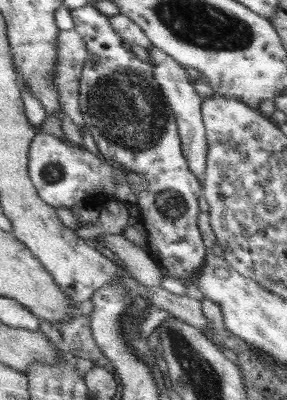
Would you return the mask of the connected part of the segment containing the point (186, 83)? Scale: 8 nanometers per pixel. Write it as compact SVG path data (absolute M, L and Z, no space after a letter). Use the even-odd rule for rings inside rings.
M152 46L148 50L148 62L152 63L152 68L155 69L155 80L159 81L160 88L163 89L164 96L167 97L171 111L175 115L178 135L182 141L183 154L187 158L188 167L202 184L205 178L202 173L205 173L208 148L208 139L201 114L203 100L197 95L194 85L186 73L186 68L182 64L174 61L172 57L156 46Z

